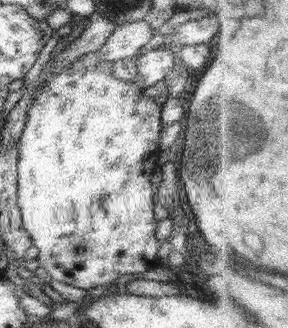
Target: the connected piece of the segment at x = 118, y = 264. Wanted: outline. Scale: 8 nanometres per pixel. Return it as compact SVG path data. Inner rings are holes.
M90 52L90 54L84 54L84 56L78 57L74 62L71 62L65 69L58 71L57 73L53 73L52 71L46 71L46 67L42 70L42 75L45 76L45 83L37 88L33 92L32 104L28 106L28 110L26 111L26 124L24 125L24 130L20 135L19 140L17 141L17 153L18 153L18 162L17 162L17 205L20 206L21 210L21 222L24 225L25 232L29 234L29 237L32 239L32 244L36 246L38 250L38 264L41 268L44 268L48 273L48 280L57 280L59 282L63 282L64 284L68 284L70 286L74 286L86 291L89 291L91 288L98 288L98 286L108 286L114 285L117 278L124 276L126 274L139 274L142 275L144 272L148 272L151 269L155 269L158 266L162 265L162 260L158 258L158 251L160 250L160 245L158 240L156 239L156 226L157 220L154 218L154 188L152 188L152 183L150 182L150 178L154 176L154 172L156 172L156 168L159 167L158 158L159 153L161 152L160 148L160 135L162 132L162 123L160 123L160 104L157 104L156 101L152 97L144 94L144 90L140 88L136 83L132 83L129 81L122 81L118 79L112 73L112 65L113 61L102 61L98 57L98 52Z

